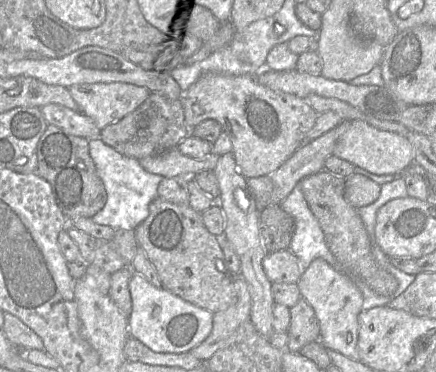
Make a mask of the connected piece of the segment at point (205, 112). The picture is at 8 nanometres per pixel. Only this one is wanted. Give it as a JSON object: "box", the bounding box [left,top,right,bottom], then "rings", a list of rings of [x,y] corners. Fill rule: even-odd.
{"box":[182,72,318,179],"rings":[[[212,72],[205,73],[187,91],[183,93],[182,102],[185,112],[185,123],[190,130],[190,133],[192,129],[198,126],[201,122],[208,119],[216,120],[222,126],[223,132],[226,132],[231,139],[233,145],[232,153],[234,155],[238,169],[247,179],[260,176],[270,176],[272,173],[278,170],[294,154],[294,152],[303,143],[305,143],[305,138],[308,132],[313,128],[318,116],[316,110],[314,110],[311,105],[306,102],[305,99],[296,97],[291,94],[273,91],[270,88],[258,83],[255,75],[227,75]]]}

